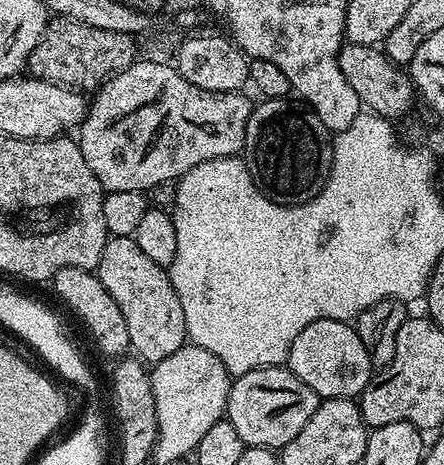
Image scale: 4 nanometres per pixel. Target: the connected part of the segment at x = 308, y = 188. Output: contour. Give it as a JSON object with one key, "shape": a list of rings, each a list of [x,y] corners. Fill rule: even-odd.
{"shape":[[[263,99],[252,106],[251,116],[245,125],[241,158],[247,164],[256,187],[262,189],[275,203],[298,205],[309,201],[314,195],[321,193],[325,176],[331,172],[332,132],[325,129],[325,125],[315,116],[314,111],[299,107],[294,107],[287,99]]]}

